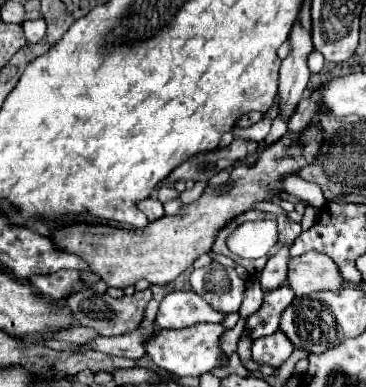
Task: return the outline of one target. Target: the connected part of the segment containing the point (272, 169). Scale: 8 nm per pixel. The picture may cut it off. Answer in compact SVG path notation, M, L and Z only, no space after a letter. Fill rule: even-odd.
M315 120L307 130L301 130L299 134L285 132L277 142L267 144L253 166L233 168L227 186L207 188L197 202L185 204L175 216L163 216L141 230L123 230L101 224L71 224L59 228L53 236L53 242L61 250L73 252L89 262L93 272L107 286L127 288L143 278L151 284L169 284L179 274L189 270L201 254L211 250L215 234L233 218L253 210L257 202L279 198L285 192L283 178L289 174L299 174L303 166L313 164L321 152L321 144L323 128L319 120Z

